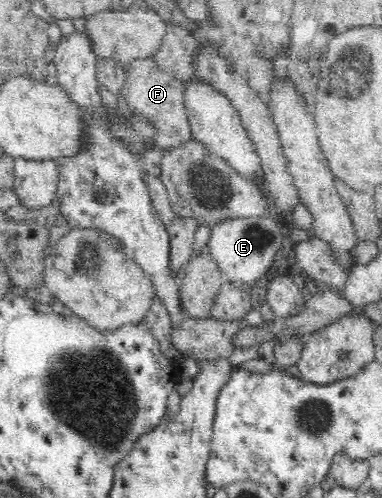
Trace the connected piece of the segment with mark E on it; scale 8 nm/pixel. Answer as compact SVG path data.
M247 215L241 218L216 222L211 227L208 248L216 264L224 274L228 275L234 283L252 283L256 279L264 277L268 269L272 267L276 252L282 246L285 238L282 234L284 223L280 219L272 217L253 217Z

